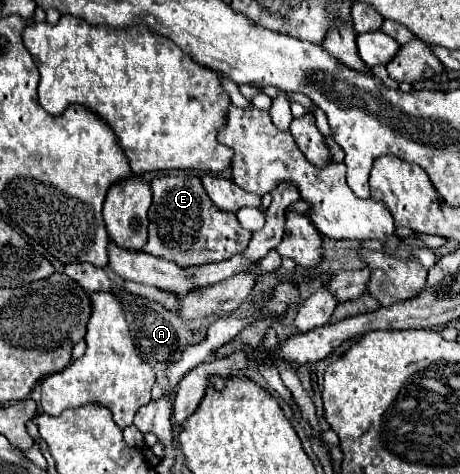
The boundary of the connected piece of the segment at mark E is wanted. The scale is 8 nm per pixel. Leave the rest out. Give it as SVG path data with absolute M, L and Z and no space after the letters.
M160 176L150 182L152 206L148 242L144 250L178 266L222 262L246 250L252 232L242 228L234 212L218 210L208 198L198 176Z

